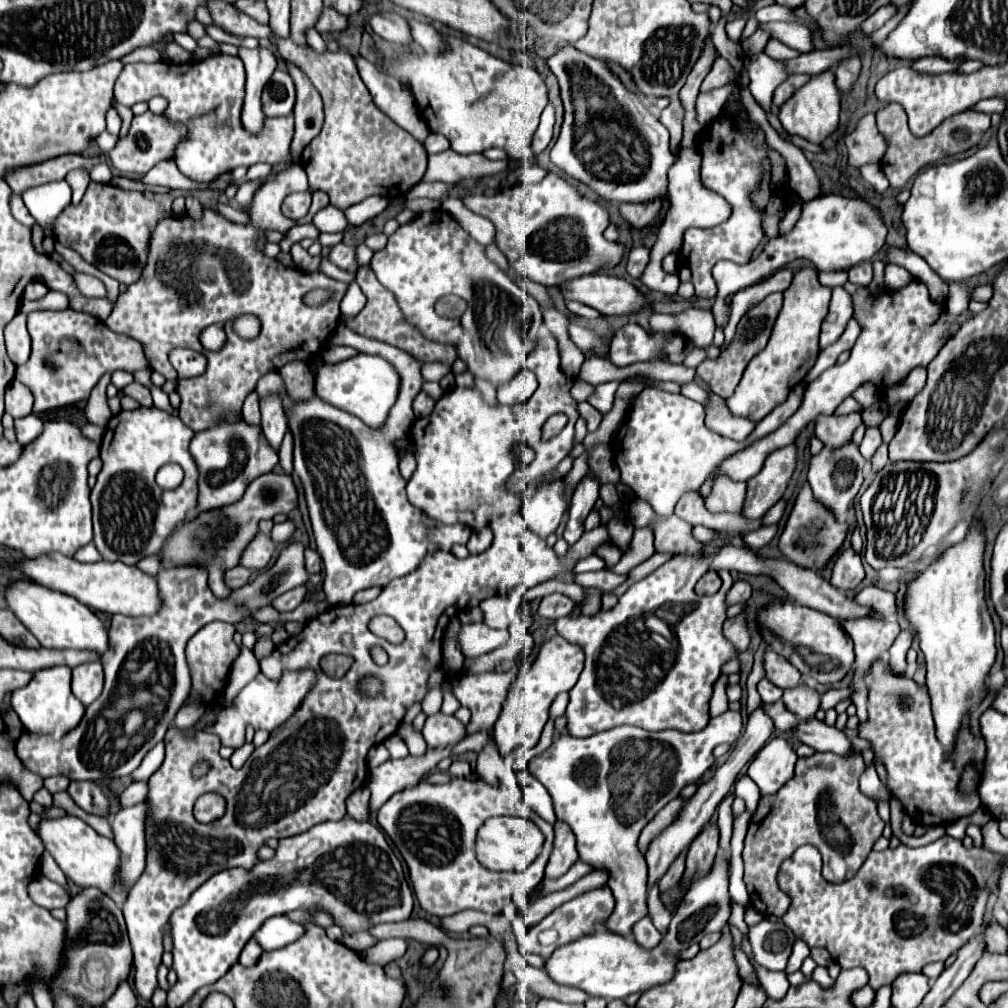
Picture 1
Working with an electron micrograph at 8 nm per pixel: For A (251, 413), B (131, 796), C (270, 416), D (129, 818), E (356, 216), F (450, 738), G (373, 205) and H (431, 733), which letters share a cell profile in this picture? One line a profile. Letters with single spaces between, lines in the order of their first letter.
A
B
C
D
E G
F H

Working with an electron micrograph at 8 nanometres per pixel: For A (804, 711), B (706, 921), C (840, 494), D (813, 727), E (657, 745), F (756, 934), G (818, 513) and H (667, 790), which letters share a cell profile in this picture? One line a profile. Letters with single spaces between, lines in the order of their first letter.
A
B
C
D
E H
F
G

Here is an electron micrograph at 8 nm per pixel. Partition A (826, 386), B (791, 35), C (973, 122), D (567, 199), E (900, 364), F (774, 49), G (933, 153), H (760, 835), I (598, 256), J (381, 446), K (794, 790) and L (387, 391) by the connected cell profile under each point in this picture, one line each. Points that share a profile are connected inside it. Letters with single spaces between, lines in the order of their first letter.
A E
B
C G
D I
F
H K
J
L

